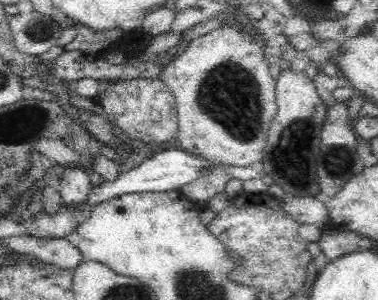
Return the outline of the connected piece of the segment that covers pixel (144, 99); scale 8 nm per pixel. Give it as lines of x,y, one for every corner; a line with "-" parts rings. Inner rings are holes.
130,78
108,82
96,98
107,118
131,140
149,144
173,141
177,131
177,105
170,88
161,79

